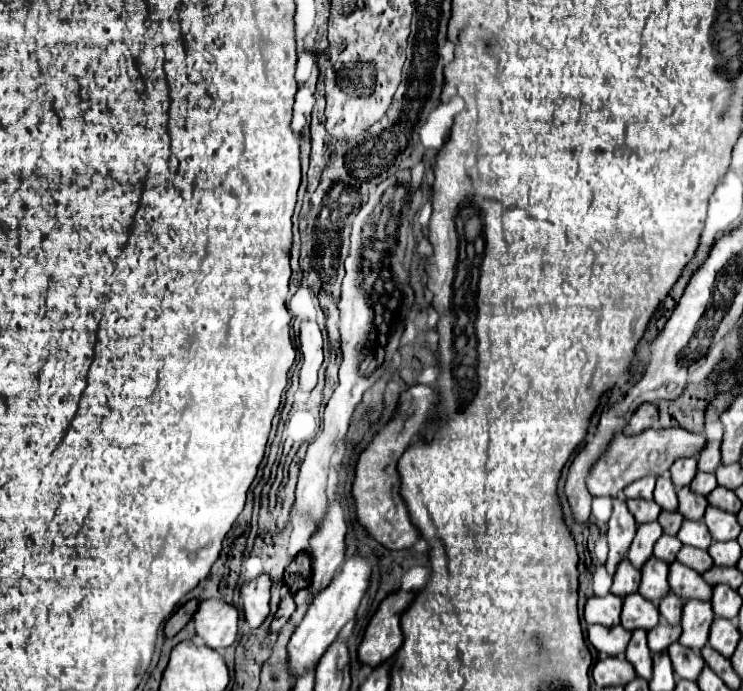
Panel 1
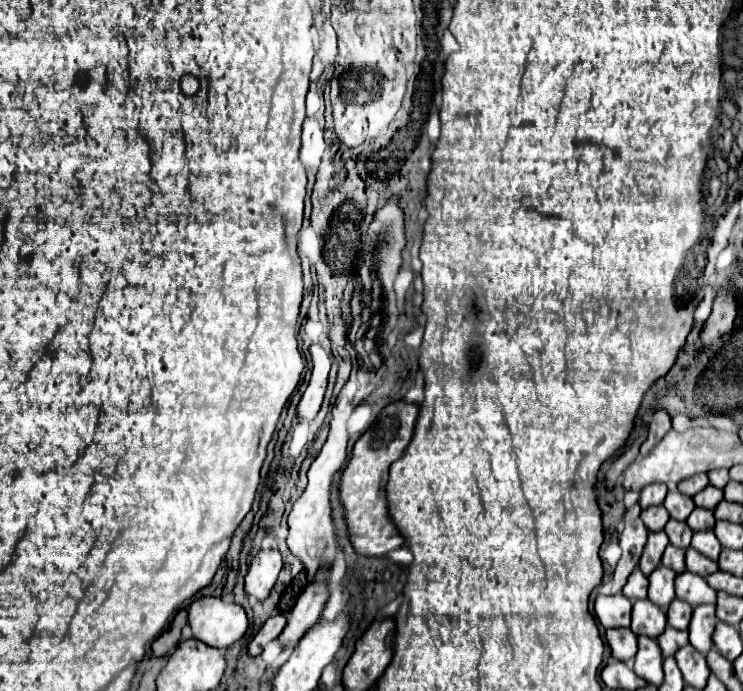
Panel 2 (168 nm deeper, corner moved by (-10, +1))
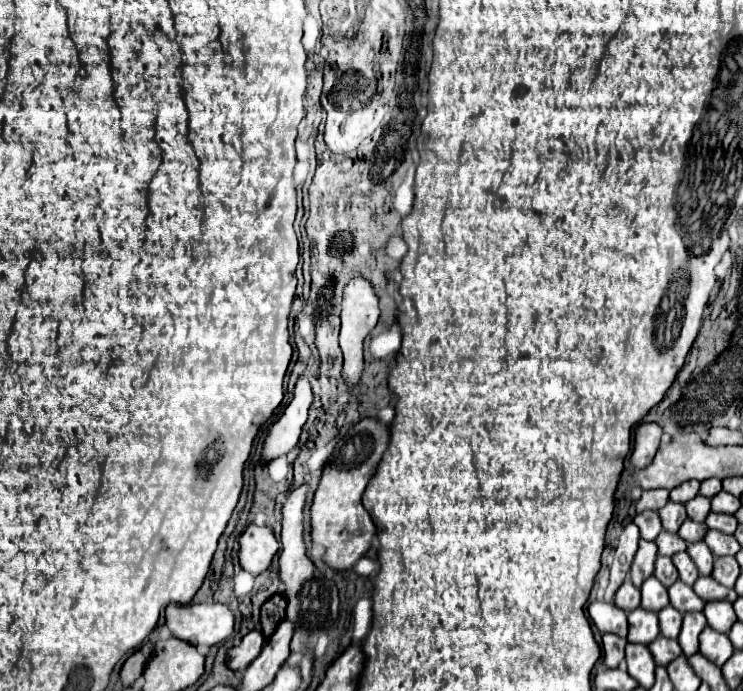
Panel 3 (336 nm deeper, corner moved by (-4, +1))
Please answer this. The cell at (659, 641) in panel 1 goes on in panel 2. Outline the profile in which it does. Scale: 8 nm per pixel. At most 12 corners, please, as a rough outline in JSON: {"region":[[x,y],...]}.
{"region":[[672,626],[658,636],[664,656],[672,656],[688,644],[686,630]]}

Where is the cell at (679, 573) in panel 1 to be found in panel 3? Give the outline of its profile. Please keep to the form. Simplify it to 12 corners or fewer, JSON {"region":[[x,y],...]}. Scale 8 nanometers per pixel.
{"region":[[676,580],[670,588],[670,604],[686,614],[700,612],[704,602],[692,586]]}

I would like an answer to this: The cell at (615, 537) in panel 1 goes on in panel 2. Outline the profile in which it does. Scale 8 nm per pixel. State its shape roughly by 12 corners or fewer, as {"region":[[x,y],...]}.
{"region":[[630,506],[620,534],[622,558],[614,568],[612,594],[620,592],[638,566],[648,528],[642,508]]}

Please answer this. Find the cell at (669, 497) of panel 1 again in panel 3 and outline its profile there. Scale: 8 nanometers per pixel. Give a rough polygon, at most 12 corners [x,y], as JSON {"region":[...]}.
{"region":[[668,502],[658,510],[666,532],[676,532],[688,518],[682,504]]}

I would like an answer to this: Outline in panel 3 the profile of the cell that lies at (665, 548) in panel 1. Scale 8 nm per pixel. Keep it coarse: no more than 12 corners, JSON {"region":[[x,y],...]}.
{"region":[[658,556],[654,576],[666,588],[678,580],[670,558]]}

